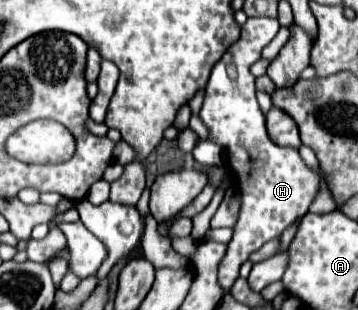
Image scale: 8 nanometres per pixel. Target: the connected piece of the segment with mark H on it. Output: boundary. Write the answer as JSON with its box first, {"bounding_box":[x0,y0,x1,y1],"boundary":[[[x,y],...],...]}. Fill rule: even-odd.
{"bounding_box":[201,17,319,291],"boundary":[[[271,17],[247,19],[241,29],[239,41],[235,41],[221,61],[213,67],[211,79],[205,89],[205,99],[201,107],[201,121],[211,129],[209,139],[227,149],[229,165],[235,171],[237,185],[243,195],[239,221],[233,229],[233,237],[227,245],[227,253],[218,267],[218,279],[225,291],[231,289],[233,281],[239,277],[239,267],[249,259],[253,251],[263,247],[267,241],[279,237],[297,217],[305,215],[319,191],[319,175],[311,171],[295,149],[283,149],[275,145],[265,131],[265,115],[259,109],[255,97],[255,77],[251,75],[251,65],[261,59],[265,45],[277,35],[279,21]],[[227,63],[235,63],[235,77],[227,75]]]}

